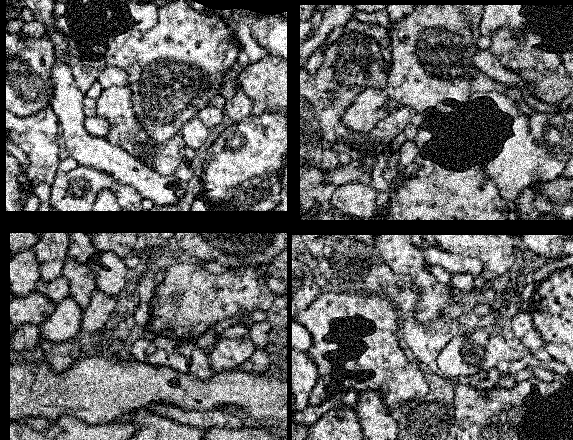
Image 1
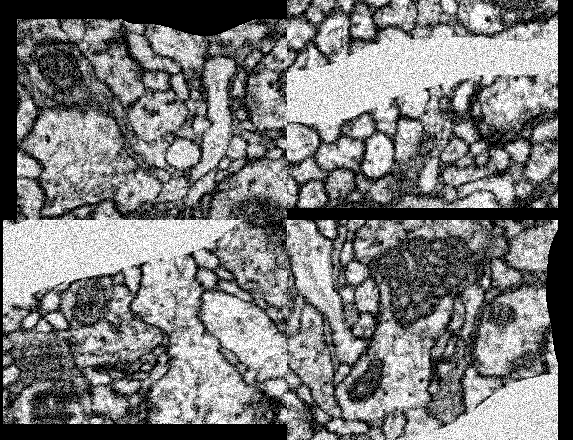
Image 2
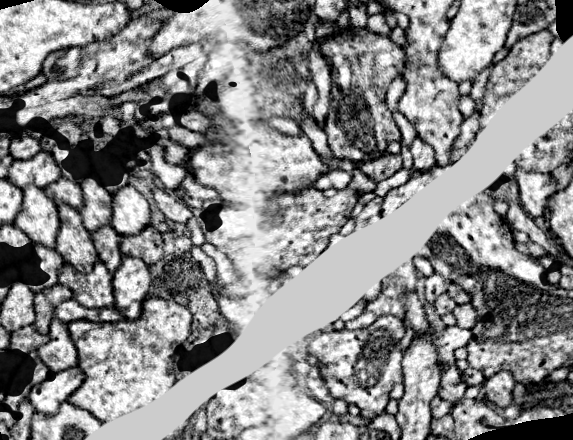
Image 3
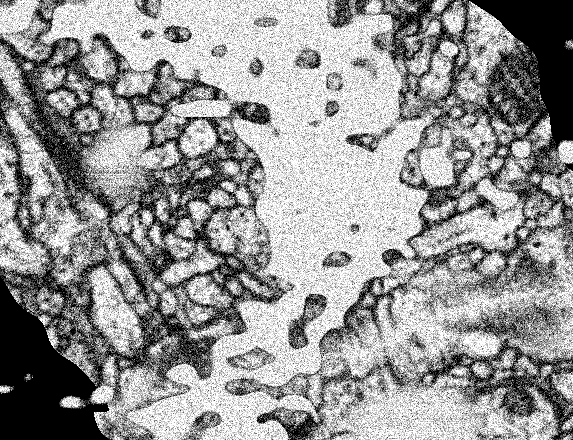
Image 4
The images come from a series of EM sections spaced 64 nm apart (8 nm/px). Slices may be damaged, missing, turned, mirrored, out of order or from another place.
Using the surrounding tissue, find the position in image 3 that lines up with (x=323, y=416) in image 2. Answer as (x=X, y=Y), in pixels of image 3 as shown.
(x=361, y=203)

